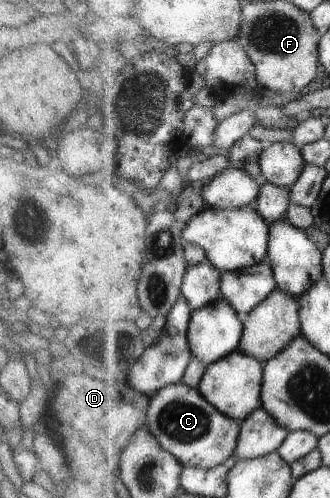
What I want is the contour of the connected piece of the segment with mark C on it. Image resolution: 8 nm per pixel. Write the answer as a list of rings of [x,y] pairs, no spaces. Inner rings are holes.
[[[183,382],[173,383],[151,396],[148,404],[147,428],[166,451],[175,455],[183,466],[204,469],[221,466],[233,458],[239,444],[240,420],[228,417],[215,408],[199,392]]]

